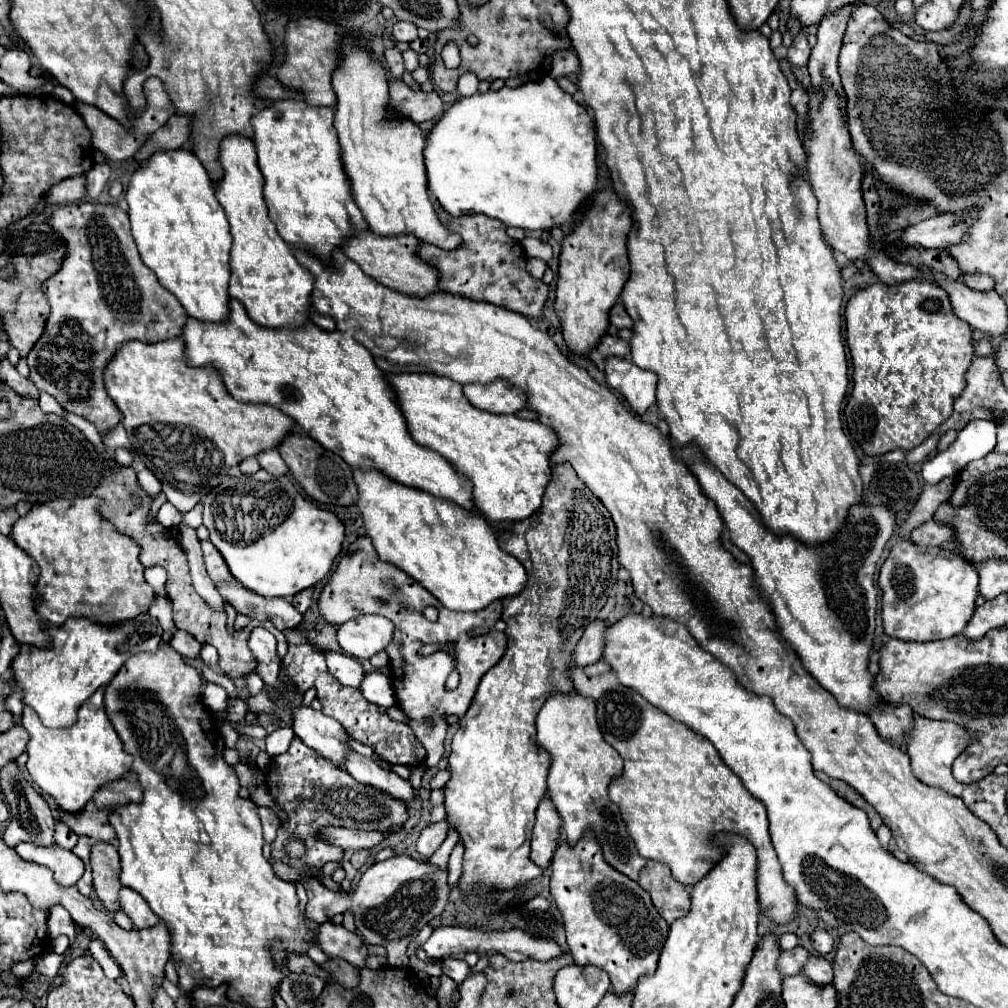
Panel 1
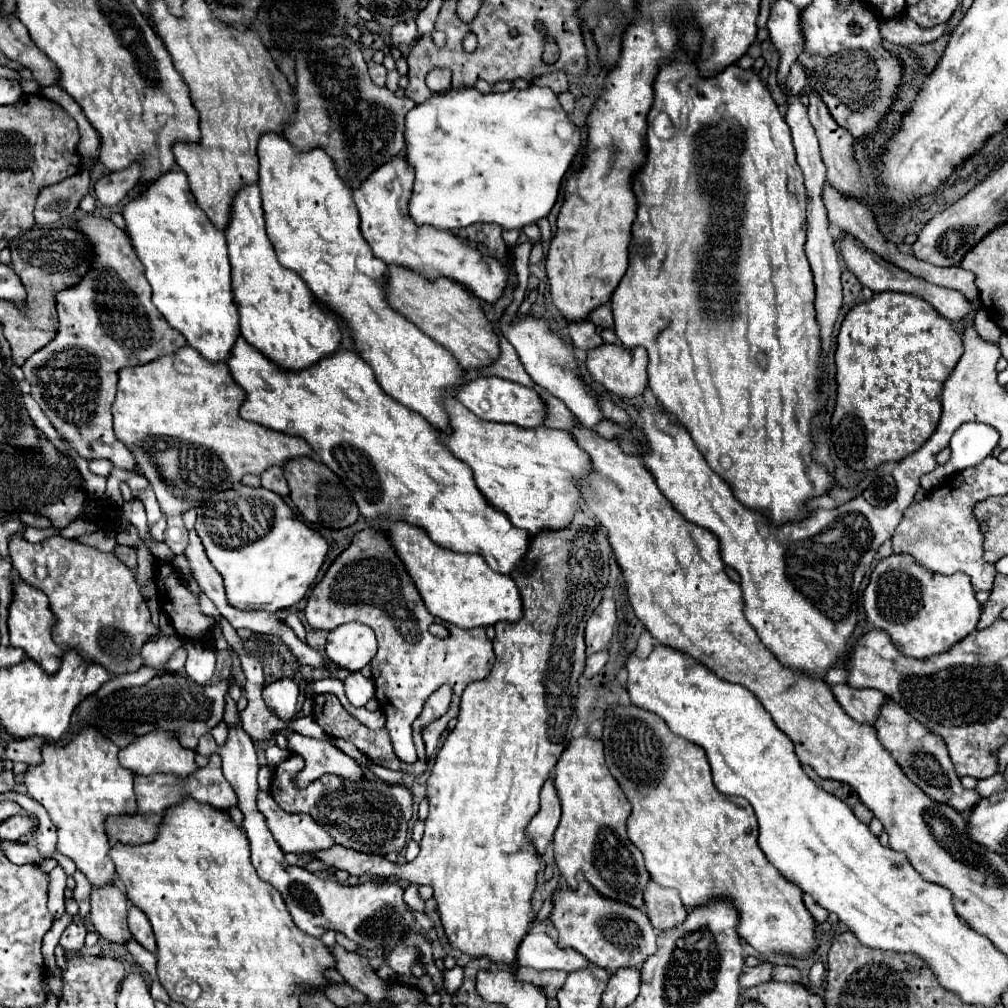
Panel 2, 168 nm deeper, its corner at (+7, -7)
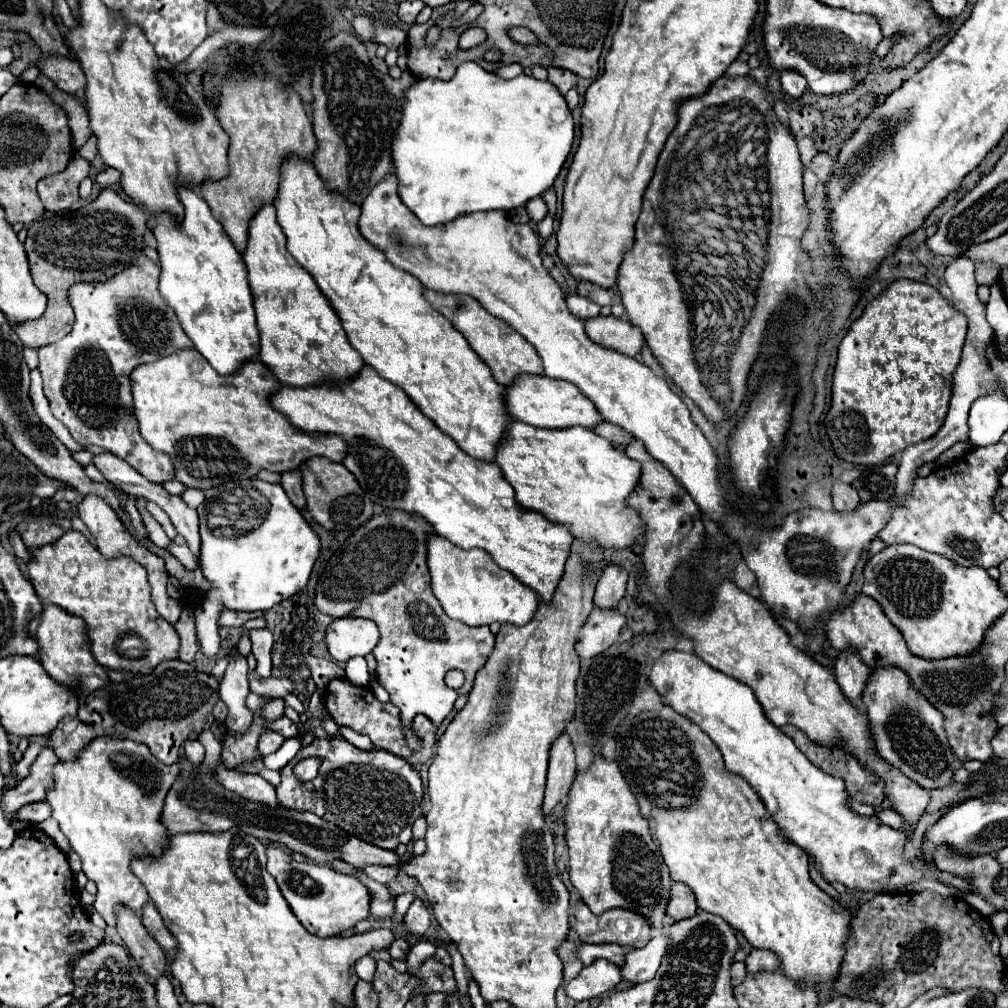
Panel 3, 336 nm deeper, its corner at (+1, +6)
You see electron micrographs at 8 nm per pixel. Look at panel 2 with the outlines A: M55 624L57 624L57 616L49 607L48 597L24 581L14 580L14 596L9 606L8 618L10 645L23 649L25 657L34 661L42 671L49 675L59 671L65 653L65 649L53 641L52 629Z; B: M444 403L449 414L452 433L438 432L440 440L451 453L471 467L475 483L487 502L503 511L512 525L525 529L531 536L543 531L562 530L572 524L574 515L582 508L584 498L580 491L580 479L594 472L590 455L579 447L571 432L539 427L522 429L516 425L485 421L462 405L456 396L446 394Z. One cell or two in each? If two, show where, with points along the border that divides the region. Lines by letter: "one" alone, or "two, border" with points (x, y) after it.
A: one
B: one

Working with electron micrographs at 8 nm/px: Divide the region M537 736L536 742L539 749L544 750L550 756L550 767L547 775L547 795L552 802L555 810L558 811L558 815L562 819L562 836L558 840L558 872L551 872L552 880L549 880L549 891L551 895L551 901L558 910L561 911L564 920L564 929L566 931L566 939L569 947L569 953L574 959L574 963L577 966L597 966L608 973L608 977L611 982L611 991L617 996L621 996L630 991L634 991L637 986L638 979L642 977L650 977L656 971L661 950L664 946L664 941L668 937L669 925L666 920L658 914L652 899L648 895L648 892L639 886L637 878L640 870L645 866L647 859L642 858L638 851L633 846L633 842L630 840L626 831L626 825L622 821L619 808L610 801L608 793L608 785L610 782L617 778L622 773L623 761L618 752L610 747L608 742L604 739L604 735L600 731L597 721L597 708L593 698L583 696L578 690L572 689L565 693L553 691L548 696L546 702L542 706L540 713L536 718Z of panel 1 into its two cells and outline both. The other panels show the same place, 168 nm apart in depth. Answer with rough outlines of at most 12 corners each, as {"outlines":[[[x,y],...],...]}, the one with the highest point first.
{"outlines":[[[553,691],[536,718],[547,795],[573,847],[594,829],[606,862],[637,881],[608,785],[623,761],[593,698]],[[594,829],[549,880],[577,966],[634,991],[669,925]]]}

